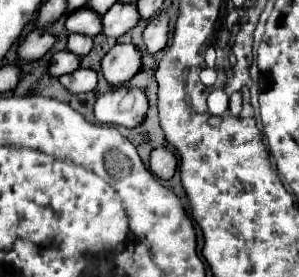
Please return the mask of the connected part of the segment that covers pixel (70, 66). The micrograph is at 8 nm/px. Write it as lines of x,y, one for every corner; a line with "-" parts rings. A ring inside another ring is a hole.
62,50
62,52
54,52
52,62
50,62
50,74
52,76
62,76
68,72
74,72
80,66
80,56
74,56
74,52
70,50

